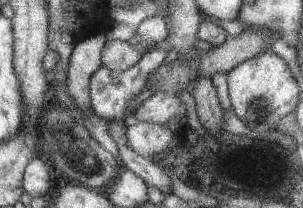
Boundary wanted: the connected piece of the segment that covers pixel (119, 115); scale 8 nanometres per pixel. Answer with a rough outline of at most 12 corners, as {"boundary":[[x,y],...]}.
{"boundary":[[152,49],[124,72],[101,65],[88,82],[91,110],[124,122],[130,101],[163,64]]}

